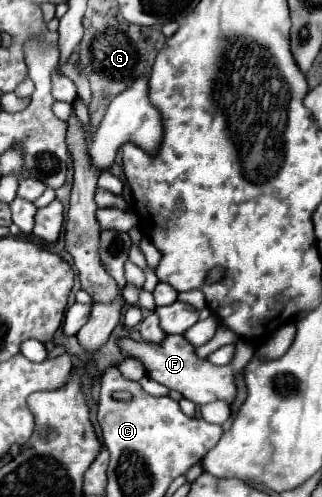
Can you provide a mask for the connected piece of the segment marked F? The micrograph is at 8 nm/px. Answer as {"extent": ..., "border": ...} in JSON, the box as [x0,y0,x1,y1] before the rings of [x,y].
{"extent":[120,336,254,406],"border":[[[166,336],[164,344],[148,344],[148,342],[134,342],[130,338],[124,338],[120,342],[120,348],[124,352],[128,352],[130,356],[138,358],[148,376],[160,384],[164,384],[170,390],[178,390],[184,398],[192,400],[194,404],[202,406],[202,404],[210,404],[216,400],[222,400],[226,404],[234,404],[236,396],[238,396],[238,388],[236,388],[236,376],[242,376],[248,362],[252,360],[252,352],[254,352],[254,344],[248,340],[238,340],[236,342],[236,352],[230,364],[226,366],[214,366],[208,360],[202,360],[194,354],[194,346],[186,342],[184,336]]]}

